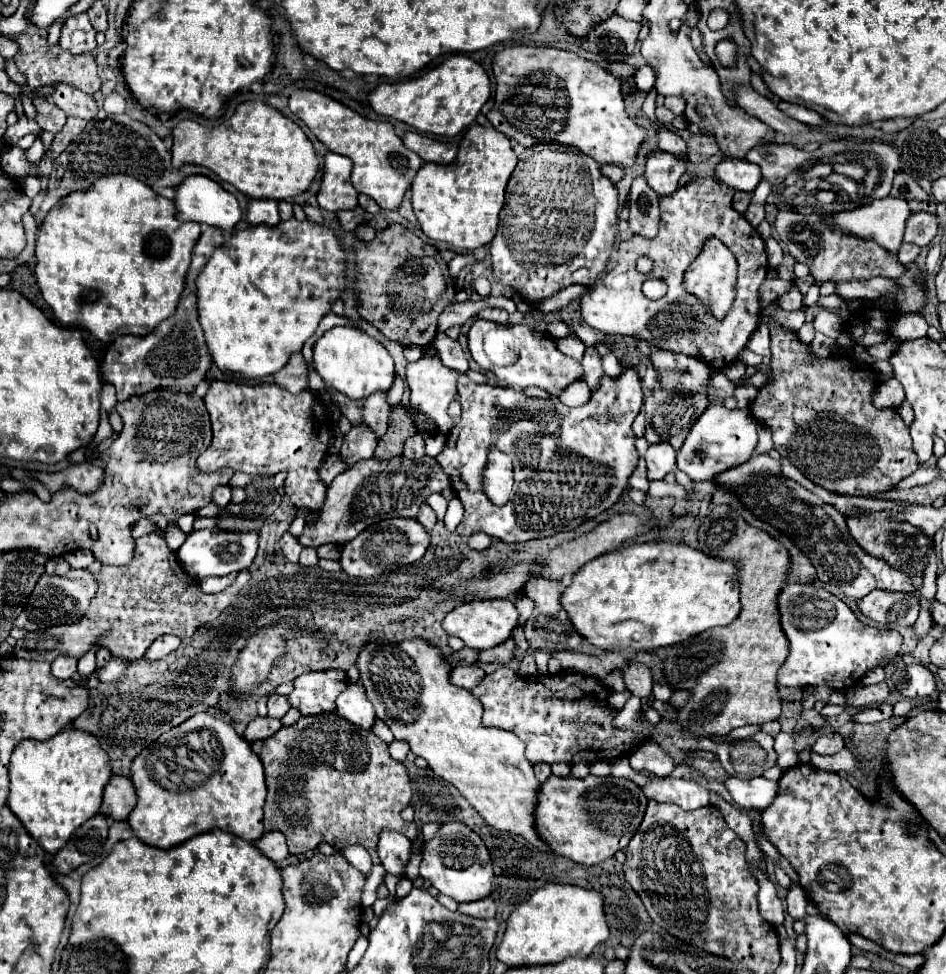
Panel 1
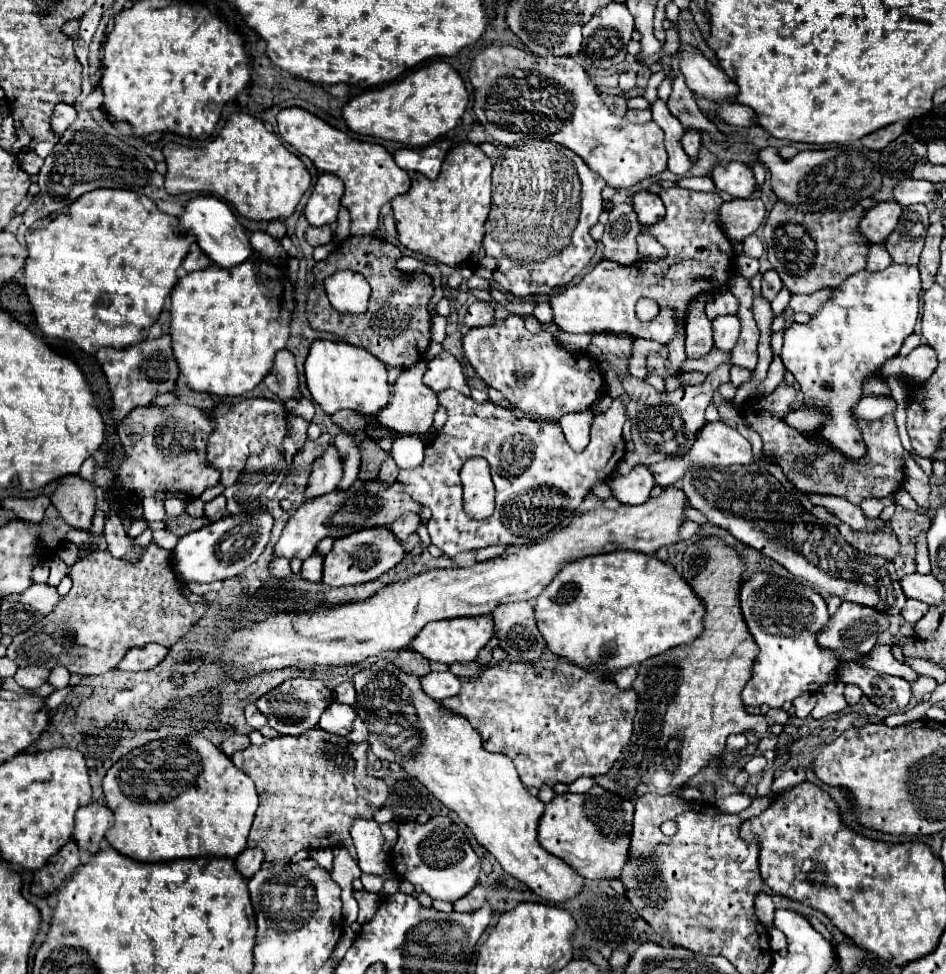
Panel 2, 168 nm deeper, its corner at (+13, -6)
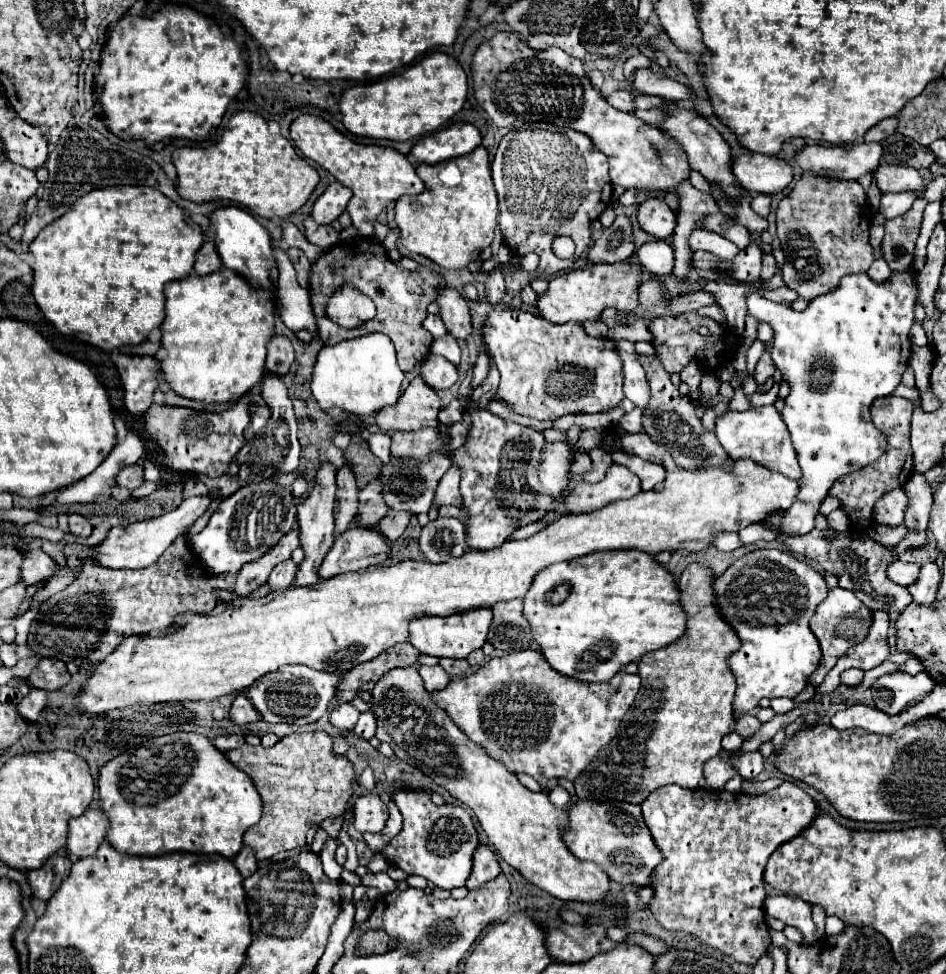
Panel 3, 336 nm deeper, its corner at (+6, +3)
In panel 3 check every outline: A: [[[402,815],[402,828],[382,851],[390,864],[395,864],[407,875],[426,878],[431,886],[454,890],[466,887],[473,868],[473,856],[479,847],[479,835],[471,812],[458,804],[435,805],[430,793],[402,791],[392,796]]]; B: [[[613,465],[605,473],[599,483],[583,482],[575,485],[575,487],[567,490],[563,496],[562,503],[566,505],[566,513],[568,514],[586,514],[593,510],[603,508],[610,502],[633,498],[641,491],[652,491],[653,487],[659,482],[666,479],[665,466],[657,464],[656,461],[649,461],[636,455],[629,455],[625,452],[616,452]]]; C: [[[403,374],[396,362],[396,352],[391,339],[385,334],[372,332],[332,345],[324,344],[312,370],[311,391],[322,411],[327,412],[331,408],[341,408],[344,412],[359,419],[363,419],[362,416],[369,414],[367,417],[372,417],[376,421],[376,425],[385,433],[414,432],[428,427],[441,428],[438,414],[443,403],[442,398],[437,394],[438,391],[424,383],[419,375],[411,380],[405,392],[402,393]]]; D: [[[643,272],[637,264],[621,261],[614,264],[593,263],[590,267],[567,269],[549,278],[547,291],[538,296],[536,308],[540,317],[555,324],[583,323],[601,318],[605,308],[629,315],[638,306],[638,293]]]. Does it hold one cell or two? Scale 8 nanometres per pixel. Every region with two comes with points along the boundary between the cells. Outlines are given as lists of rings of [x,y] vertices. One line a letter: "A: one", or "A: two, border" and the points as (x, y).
A: one
B: two, border (614, 463), (619, 462), (632, 471), (639, 478), (642, 490)
C: two, border (402, 393), (394, 404), (382, 407), (371, 416)
D: one

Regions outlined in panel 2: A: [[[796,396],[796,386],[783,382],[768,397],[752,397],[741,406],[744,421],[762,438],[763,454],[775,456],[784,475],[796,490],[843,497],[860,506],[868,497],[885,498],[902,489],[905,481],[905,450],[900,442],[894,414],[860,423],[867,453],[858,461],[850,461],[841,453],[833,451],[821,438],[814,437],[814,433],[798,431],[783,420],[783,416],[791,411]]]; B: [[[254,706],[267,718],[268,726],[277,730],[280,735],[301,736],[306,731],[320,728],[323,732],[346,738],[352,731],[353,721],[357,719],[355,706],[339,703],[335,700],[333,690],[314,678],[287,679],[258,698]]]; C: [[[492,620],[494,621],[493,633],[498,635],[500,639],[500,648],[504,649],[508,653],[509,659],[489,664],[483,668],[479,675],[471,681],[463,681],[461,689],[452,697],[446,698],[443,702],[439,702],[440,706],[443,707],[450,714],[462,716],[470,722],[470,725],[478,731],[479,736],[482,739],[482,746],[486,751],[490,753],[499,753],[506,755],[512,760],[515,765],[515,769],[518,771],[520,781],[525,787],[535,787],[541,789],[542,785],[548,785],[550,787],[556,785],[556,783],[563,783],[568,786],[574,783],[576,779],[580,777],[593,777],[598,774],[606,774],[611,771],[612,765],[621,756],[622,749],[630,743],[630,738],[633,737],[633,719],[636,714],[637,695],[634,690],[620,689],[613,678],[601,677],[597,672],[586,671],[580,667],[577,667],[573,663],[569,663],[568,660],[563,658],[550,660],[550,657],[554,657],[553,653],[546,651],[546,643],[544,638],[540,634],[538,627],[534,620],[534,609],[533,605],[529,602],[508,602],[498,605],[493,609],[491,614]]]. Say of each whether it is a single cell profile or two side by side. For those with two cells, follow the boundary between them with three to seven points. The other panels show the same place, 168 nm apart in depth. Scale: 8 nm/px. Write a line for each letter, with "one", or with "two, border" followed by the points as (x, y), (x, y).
A: one
B: two, border (334, 699), (321, 713), (316, 725), (317, 727)
C: two, border (509, 660), (531, 661), (538, 658), (549, 660)

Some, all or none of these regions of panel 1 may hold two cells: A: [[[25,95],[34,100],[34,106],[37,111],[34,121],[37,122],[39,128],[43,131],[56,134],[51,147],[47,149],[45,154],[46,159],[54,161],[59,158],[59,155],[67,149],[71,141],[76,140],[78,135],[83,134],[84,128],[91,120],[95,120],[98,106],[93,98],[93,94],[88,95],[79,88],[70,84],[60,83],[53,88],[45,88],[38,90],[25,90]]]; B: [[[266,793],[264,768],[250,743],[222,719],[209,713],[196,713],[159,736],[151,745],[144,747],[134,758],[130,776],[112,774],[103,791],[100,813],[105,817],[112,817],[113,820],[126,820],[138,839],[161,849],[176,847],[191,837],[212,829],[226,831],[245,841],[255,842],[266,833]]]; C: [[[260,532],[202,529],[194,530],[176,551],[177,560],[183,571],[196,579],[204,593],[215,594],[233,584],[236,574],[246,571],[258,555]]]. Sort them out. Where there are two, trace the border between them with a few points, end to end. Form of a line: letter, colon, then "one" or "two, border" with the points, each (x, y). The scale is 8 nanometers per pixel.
A: two, border (34, 100), (42, 97), (54, 103), (63, 111), (65, 121), (55, 133)
B: two, border (130, 775), (136, 801), (126, 819)
C: two, border (234, 575), (229, 573), (222, 576), (206, 577), (198, 582)

